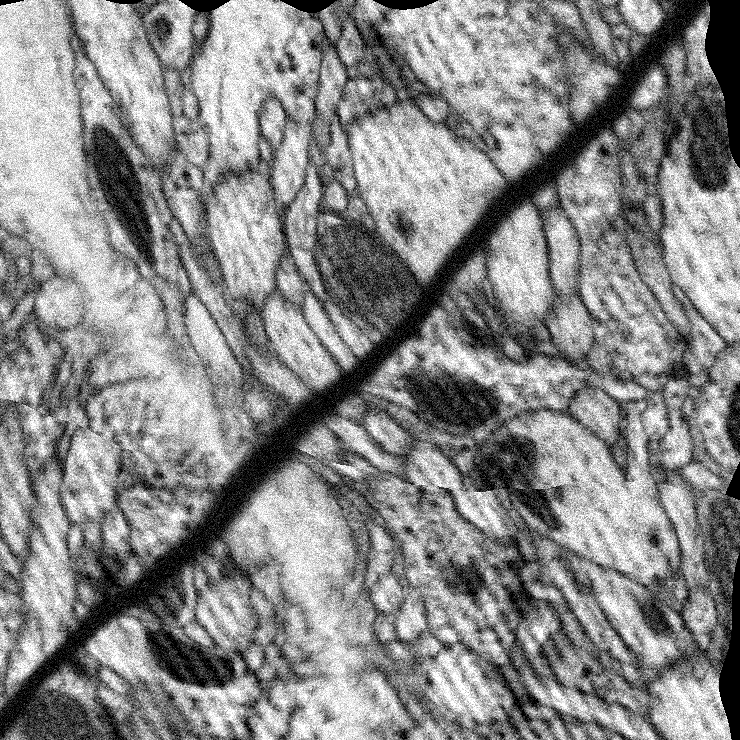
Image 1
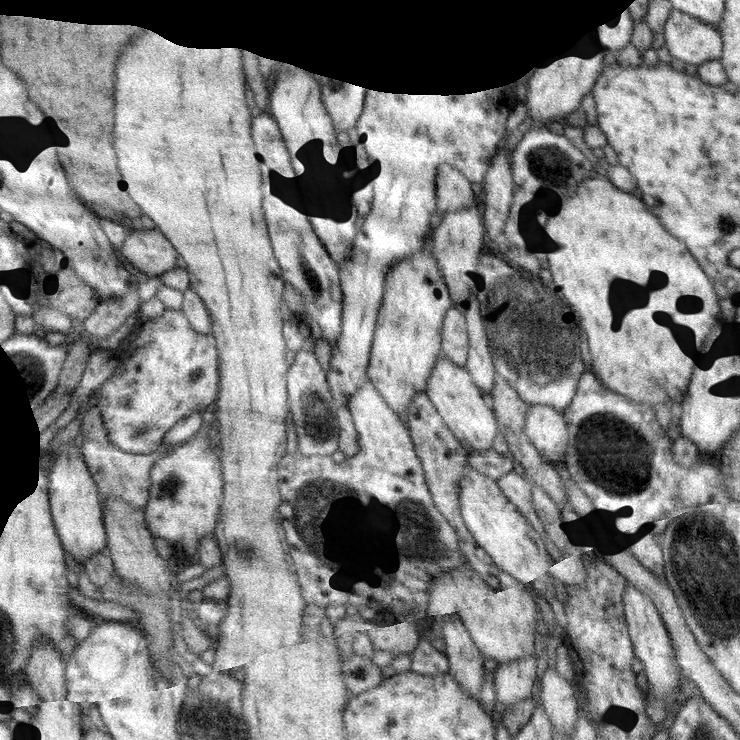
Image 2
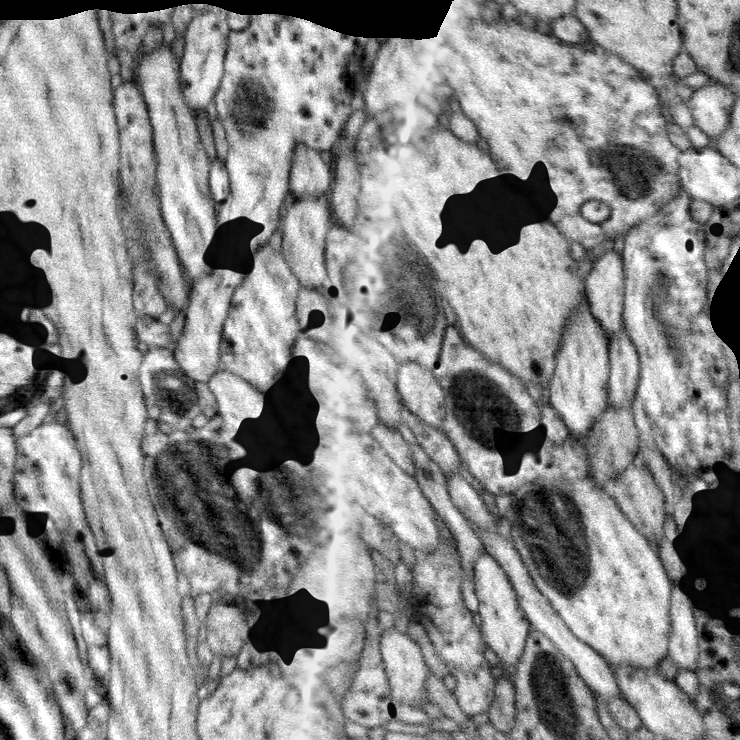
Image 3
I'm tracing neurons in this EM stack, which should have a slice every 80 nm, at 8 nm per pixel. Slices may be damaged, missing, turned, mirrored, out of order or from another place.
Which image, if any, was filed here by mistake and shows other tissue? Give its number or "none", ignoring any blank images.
none

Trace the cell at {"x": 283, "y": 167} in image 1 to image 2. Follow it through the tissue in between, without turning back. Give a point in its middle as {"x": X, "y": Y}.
{"x": 456, "y": 245}

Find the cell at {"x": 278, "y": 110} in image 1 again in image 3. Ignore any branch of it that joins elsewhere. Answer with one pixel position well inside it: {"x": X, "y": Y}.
{"x": 308, "y": 174}

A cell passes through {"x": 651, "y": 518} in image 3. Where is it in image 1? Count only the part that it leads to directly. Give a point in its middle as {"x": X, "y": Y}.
{"x": 599, "y": 413}

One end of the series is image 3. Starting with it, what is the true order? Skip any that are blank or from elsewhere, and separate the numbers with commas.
3, 2, 1

